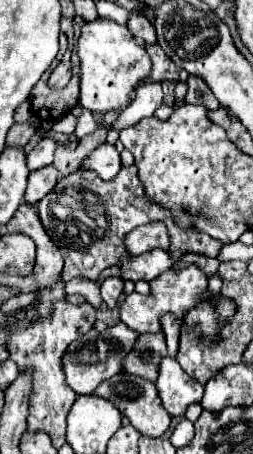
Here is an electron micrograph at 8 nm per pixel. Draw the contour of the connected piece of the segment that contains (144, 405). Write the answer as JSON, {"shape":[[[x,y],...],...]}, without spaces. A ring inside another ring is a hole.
{"shape":[[[118,374],[118,376],[112,376],[110,380],[104,380],[96,390],[94,390],[94,396],[100,396],[100,398],[106,398],[110,400],[120,412],[122,416],[126,416],[130,420],[130,424],[144,436],[150,436],[150,438],[158,438],[162,436],[168,426],[170,426],[170,414],[162,408],[160,400],[158,400],[158,392],[156,392],[156,386],[146,380],[146,378],[140,378],[140,376],[134,376],[134,374]]]}

